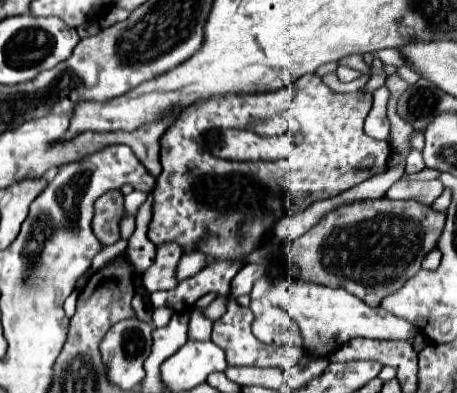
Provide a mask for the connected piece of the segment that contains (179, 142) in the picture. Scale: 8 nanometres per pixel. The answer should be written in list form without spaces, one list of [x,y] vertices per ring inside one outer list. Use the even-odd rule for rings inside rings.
[[[315,74],[303,76],[295,84],[299,90],[295,98],[295,88],[289,86],[271,94],[215,96],[211,100],[203,100],[201,104],[181,112],[181,116],[161,136],[163,172],[153,190],[153,218],[149,222],[147,236],[153,244],[175,240],[183,248],[207,252],[215,260],[199,274],[181,280],[175,288],[167,292],[153,292],[149,296],[153,306],[167,306],[179,312],[187,310],[197,298],[209,292],[227,296],[233,276],[243,266],[243,256],[255,250],[263,234],[285,216],[285,196],[289,196],[295,204],[289,214],[295,214],[315,200],[337,196],[373,174],[385,172],[387,158],[391,154],[389,144],[369,138],[363,132],[363,122],[373,102],[369,92],[339,94],[323,84],[323,80]],[[311,82],[315,82],[313,92],[309,90]],[[291,98],[293,102],[289,110],[285,110]],[[253,120],[263,120],[253,126],[253,132],[261,136],[275,136],[293,130],[305,140],[289,158],[277,162],[231,162],[215,158],[209,150],[203,150],[203,140],[209,131],[230,128],[249,130],[244,128]],[[369,156],[375,158],[373,172],[361,170],[361,162]]]

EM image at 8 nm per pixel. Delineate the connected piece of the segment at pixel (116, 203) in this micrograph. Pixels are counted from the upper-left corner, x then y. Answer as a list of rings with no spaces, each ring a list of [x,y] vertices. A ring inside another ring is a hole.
[[[111,190],[95,202],[93,232],[99,238],[101,246],[117,242],[121,216],[123,216],[123,194],[119,190]]]

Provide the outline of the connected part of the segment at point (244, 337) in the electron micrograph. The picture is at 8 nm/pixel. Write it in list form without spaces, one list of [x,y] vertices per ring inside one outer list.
[[[231,298],[227,302],[227,312],[213,324],[213,334],[211,340],[225,350],[229,366],[277,366],[277,358],[291,358],[295,356],[293,350],[299,348],[285,348],[285,346],[269,346],[259,342],[253,332],[251,332],[251,322],[253,322],[253,312],[249,308],[243,308]]]

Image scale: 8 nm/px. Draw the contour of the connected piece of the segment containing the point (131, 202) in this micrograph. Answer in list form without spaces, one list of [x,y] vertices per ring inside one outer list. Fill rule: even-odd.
[[[133,190],[131,193],[125,196],[125,214],[131,214],[135,216],[137,214],[137,208],[145,202],[145,192]]]

